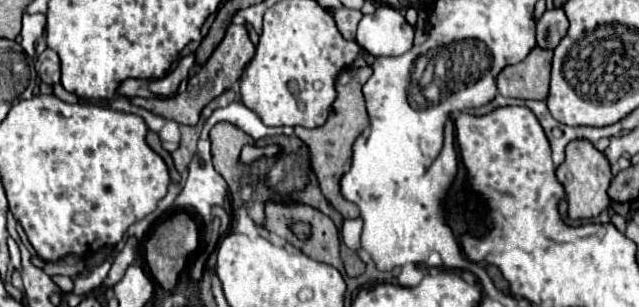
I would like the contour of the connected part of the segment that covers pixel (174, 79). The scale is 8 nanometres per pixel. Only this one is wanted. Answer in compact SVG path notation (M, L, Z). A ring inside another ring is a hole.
M193 53L179 59L174 70L161 79L153 79L147 85L155 96L171 96L177 93L181 81L188 79L189 70L195 64Z

